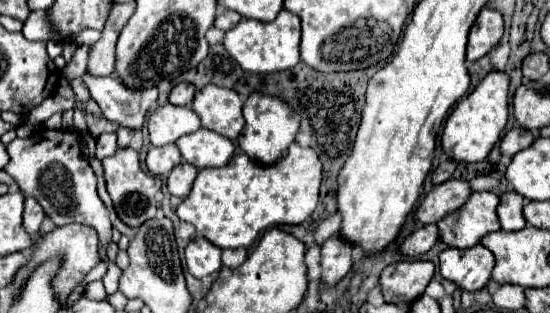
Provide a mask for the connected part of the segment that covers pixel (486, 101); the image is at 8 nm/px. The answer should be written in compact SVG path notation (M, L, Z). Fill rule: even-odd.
M490 72L472 94L462 98L448 116L442 130L442 150L454 162L480 162L490 154L500 138L508 118L508 76L504 72Z

